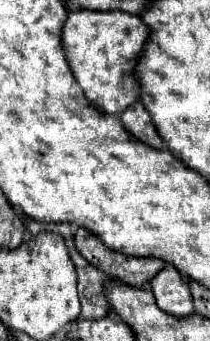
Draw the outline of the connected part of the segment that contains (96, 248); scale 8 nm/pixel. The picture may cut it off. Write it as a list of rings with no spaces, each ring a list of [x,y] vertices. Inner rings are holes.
[[[78,228],[76,232],[76,248],[92,266],[128,286],[144,286],[156,276],[156,272],[166,266],[166,262],[158,258],[134,258],[108,250],[102,240],[98,240],[90,230],[84,228]]]

